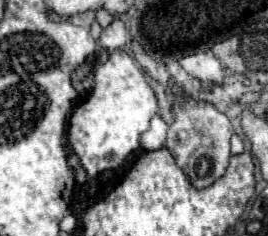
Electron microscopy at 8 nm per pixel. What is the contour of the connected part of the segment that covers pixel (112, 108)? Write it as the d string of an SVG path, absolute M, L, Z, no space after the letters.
M115 50L109 62L99 66L89 98L79 106L77 114L71 114L69 144L87 174L97 176L103 170L119 168L131 152L139 150L139 136L149 128L149 120L155 114L157 98L145 74L127 52Z

